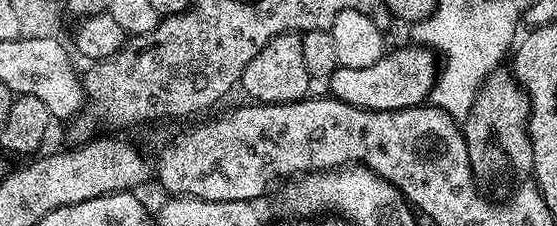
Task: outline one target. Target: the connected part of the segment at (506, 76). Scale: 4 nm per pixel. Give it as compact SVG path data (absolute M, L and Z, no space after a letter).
M498 68L487 75L471 104L471 112L463 120L463 133L469 153L469 163L473 165L473 173L478 179L484 180L496 170L525 174L521 176L532 175L533 145L529 139L529 97L525 95L521 85L508 69Z

